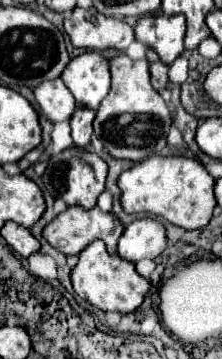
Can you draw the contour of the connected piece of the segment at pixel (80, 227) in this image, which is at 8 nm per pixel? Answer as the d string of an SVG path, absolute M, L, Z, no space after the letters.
M74 206L74 208L66 208L60 216L56 216L56 218L44 228L42 236L48 240L48 244L50 244L52 248L60 250L60 252L66 254L66 256L76 256L76 254L80 254L80 252L82 252L90 242L94 242L94 240L104 240L108 254L116 254L116 244L118 244L118 238L120 238L120 234L122 234L122 230L124 230L124 226L122 226L122 222L120 222L114 214L102 212L98 206L92 208L92 210L84 210L84 208Z

